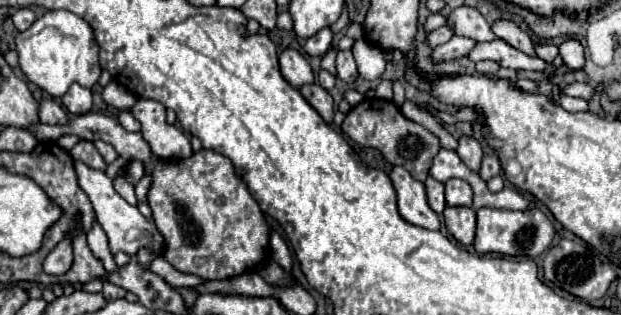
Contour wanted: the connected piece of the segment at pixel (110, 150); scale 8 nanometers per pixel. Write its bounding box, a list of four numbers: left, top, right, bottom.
[95,140,119,164]

